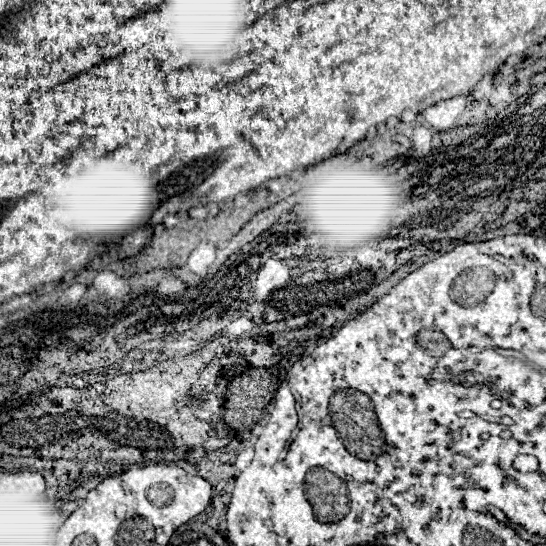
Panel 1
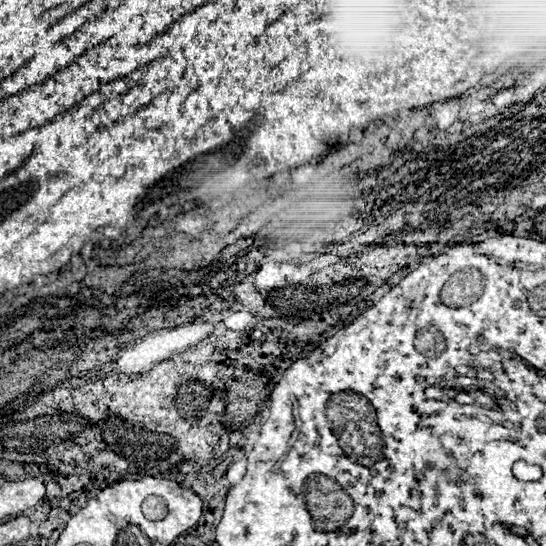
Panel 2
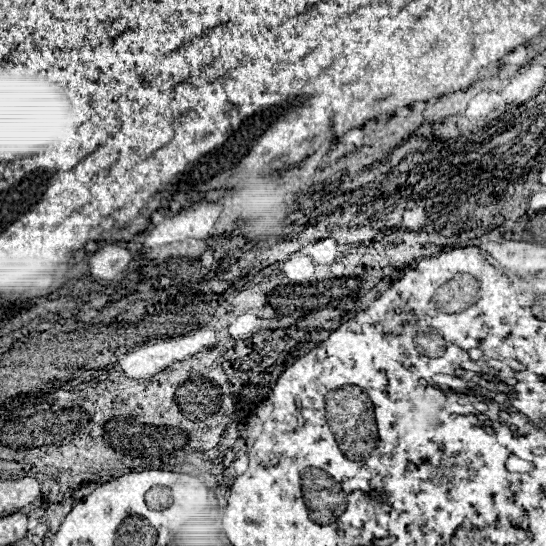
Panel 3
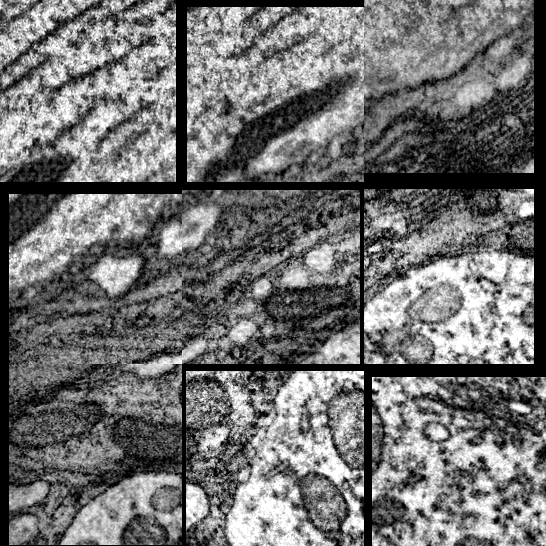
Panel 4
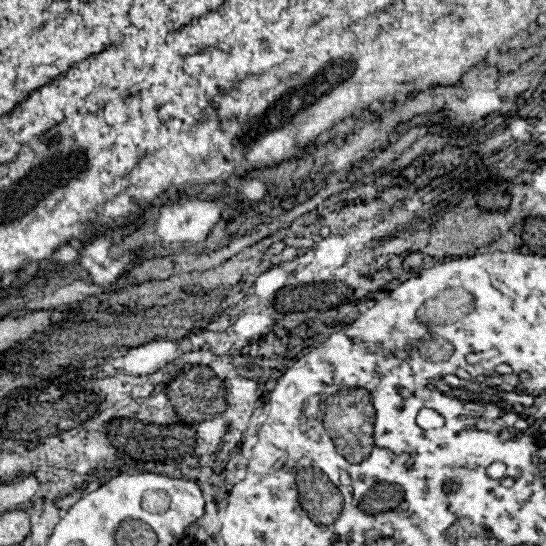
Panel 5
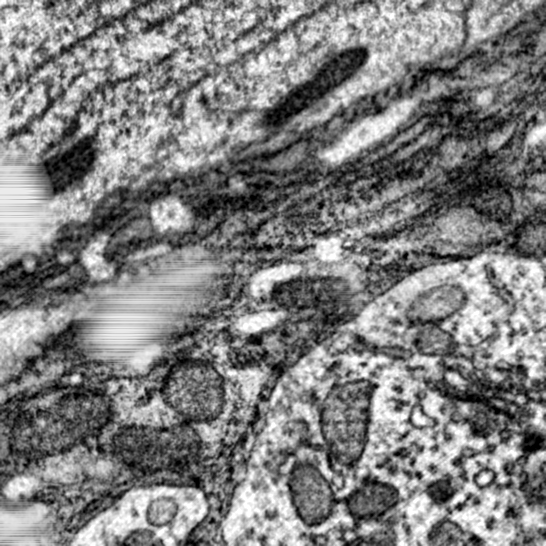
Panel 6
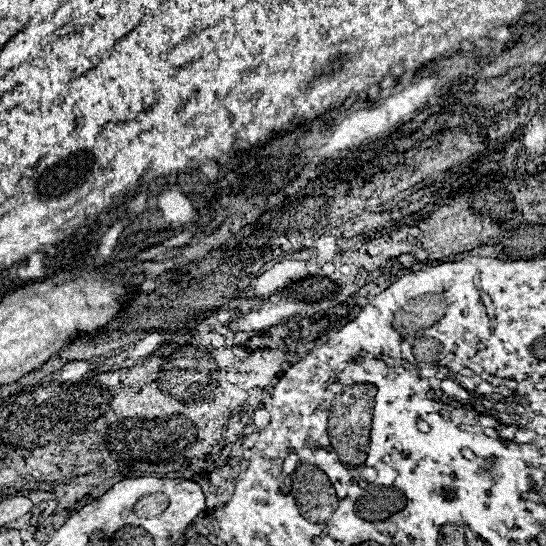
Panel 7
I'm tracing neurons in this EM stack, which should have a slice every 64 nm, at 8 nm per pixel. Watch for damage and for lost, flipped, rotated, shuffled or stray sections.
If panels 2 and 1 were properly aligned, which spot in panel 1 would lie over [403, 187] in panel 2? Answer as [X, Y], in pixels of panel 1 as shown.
[403, 184]

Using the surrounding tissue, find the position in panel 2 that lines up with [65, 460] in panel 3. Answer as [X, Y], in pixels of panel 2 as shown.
[66, 464]

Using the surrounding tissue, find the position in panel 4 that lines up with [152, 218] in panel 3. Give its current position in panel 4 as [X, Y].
[160, 229]

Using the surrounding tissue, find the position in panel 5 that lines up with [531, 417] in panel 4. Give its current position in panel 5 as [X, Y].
[531, 405]

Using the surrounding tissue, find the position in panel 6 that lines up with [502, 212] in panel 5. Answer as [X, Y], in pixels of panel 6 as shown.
[502, 214]

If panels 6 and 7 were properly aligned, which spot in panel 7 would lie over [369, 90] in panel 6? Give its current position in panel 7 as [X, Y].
[365, 90]

